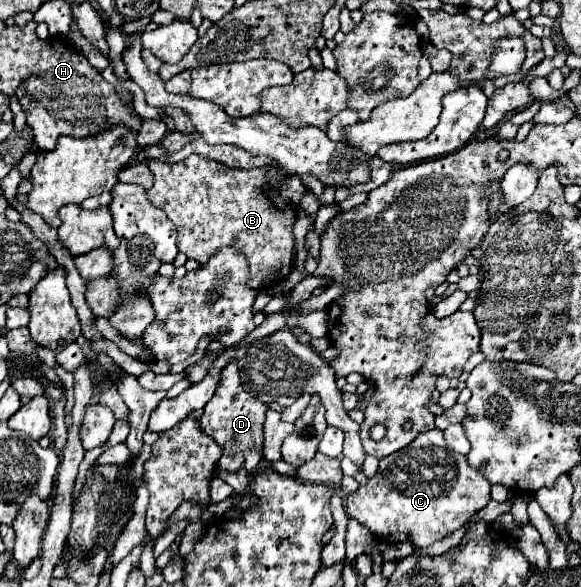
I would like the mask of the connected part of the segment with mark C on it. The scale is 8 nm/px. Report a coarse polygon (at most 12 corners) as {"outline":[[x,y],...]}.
{"outline":[[441,429],[379,461],[347,513],[429,547],[491,501]]}

